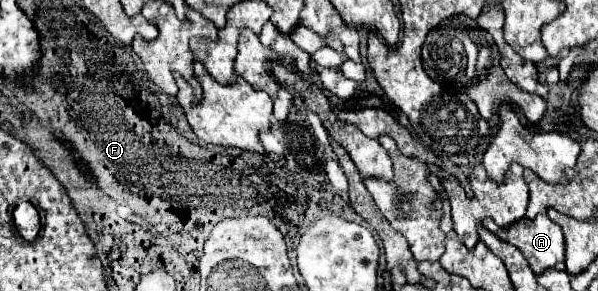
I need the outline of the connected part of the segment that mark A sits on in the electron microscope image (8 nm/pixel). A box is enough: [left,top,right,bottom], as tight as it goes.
[482,213,564,275]

